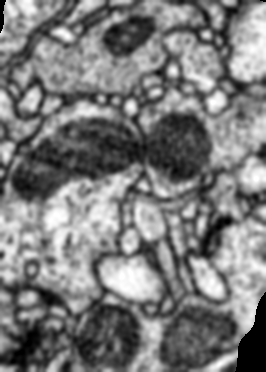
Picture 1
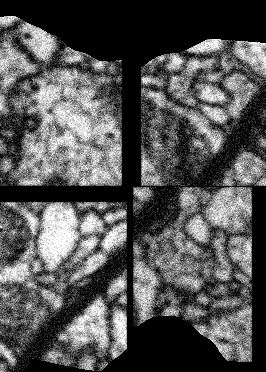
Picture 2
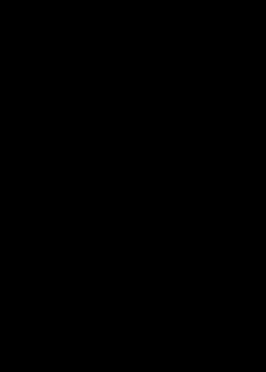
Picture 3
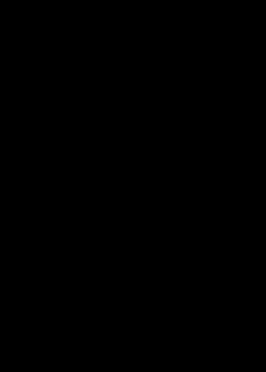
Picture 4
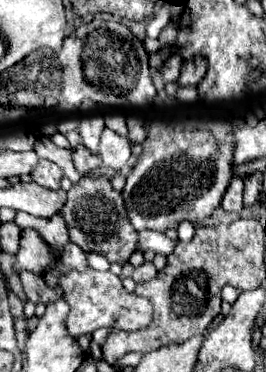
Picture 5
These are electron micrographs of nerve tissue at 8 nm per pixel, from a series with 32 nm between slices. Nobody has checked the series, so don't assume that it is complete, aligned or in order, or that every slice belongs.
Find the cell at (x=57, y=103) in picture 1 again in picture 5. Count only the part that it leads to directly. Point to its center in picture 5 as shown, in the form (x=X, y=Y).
(x=232, y=200)

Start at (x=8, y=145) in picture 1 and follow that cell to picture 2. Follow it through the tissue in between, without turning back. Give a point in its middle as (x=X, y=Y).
(x=153, y=81)

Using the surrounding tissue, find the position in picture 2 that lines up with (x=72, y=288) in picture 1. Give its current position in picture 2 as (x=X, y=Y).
(x=30, y=171)

